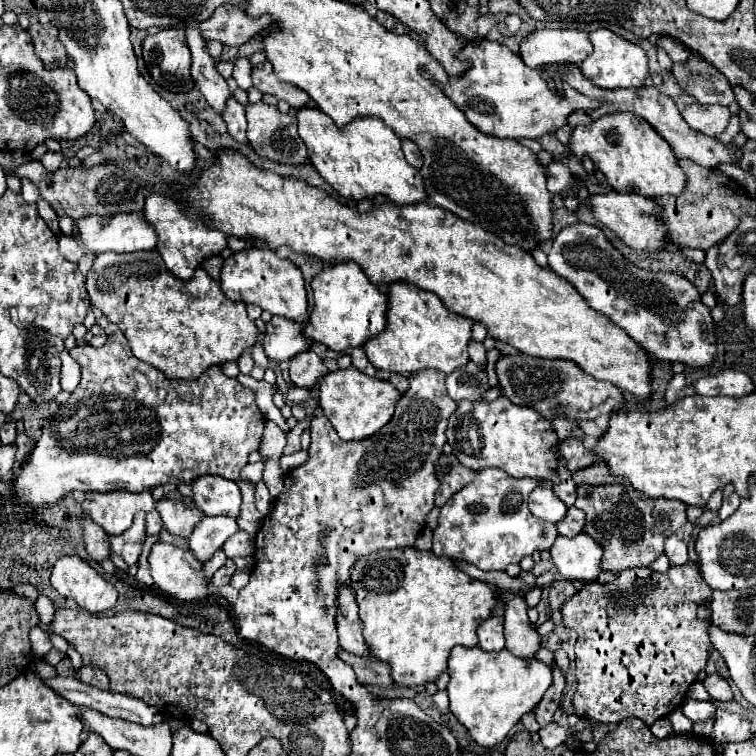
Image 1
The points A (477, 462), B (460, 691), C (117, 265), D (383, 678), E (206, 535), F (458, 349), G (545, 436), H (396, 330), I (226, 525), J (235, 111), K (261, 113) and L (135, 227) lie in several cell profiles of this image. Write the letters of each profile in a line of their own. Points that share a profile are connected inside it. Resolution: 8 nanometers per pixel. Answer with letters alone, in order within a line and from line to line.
A G
B
C
D
E I
F H
J
K
L

